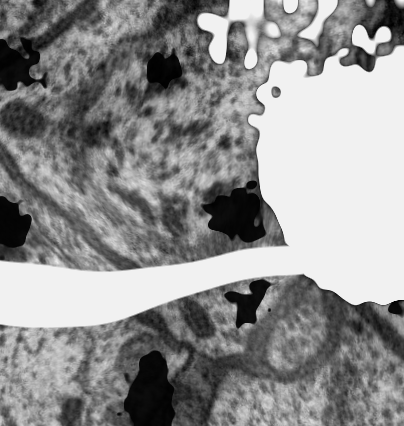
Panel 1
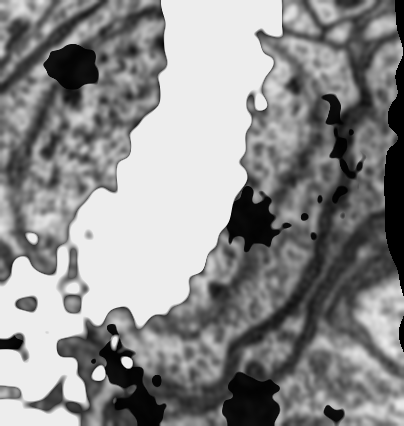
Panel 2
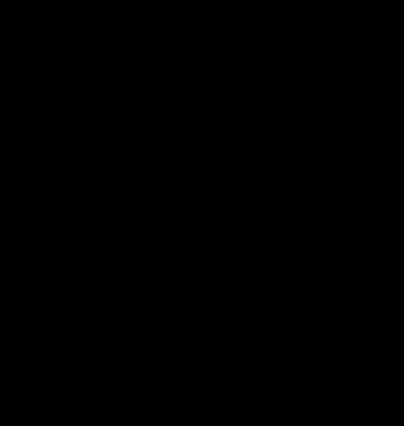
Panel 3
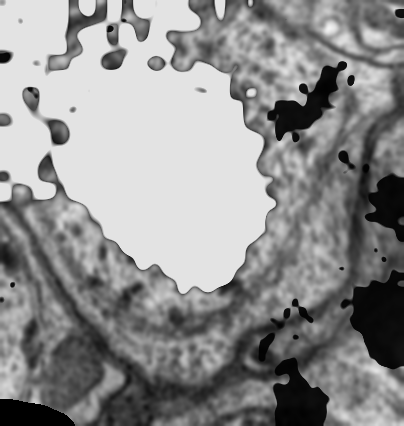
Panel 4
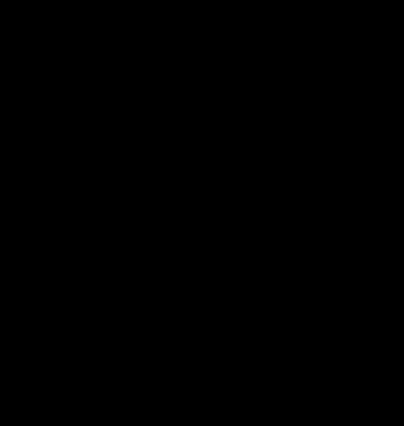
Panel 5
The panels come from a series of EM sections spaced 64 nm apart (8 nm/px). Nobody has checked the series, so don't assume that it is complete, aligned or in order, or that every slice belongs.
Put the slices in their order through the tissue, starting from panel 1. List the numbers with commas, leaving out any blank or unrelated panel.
1, 2, 4

